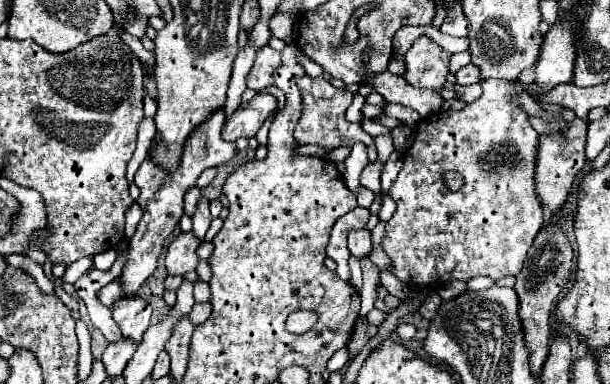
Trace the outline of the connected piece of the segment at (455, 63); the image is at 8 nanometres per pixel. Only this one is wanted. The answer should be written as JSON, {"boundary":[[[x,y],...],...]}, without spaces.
{"boundary":[[[463,51],[463,53],[455,53],[455,55],[451,57],[449,69],[451,69],[451,73],[457,73],[461,67],[465,67],[465,65],[469,65],[469,63],[471,63],[471,53],[469,53],[469,51]]]}

